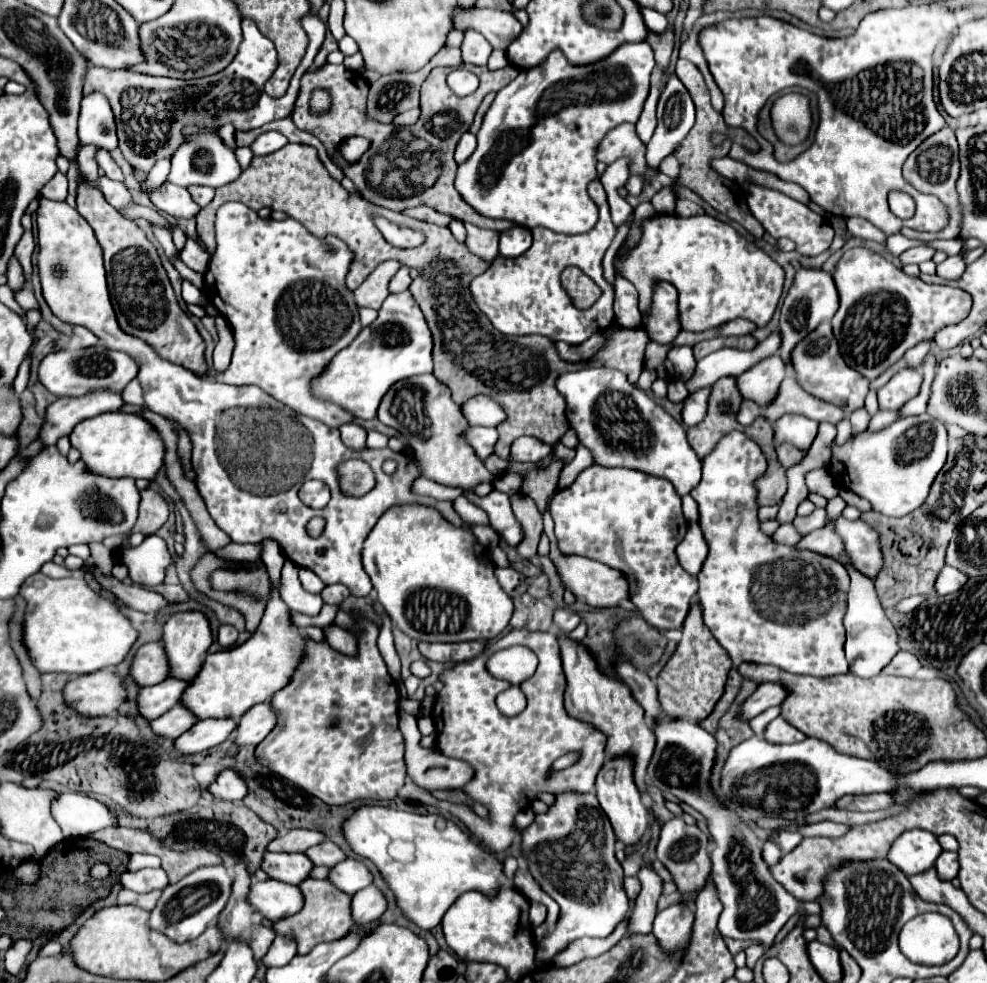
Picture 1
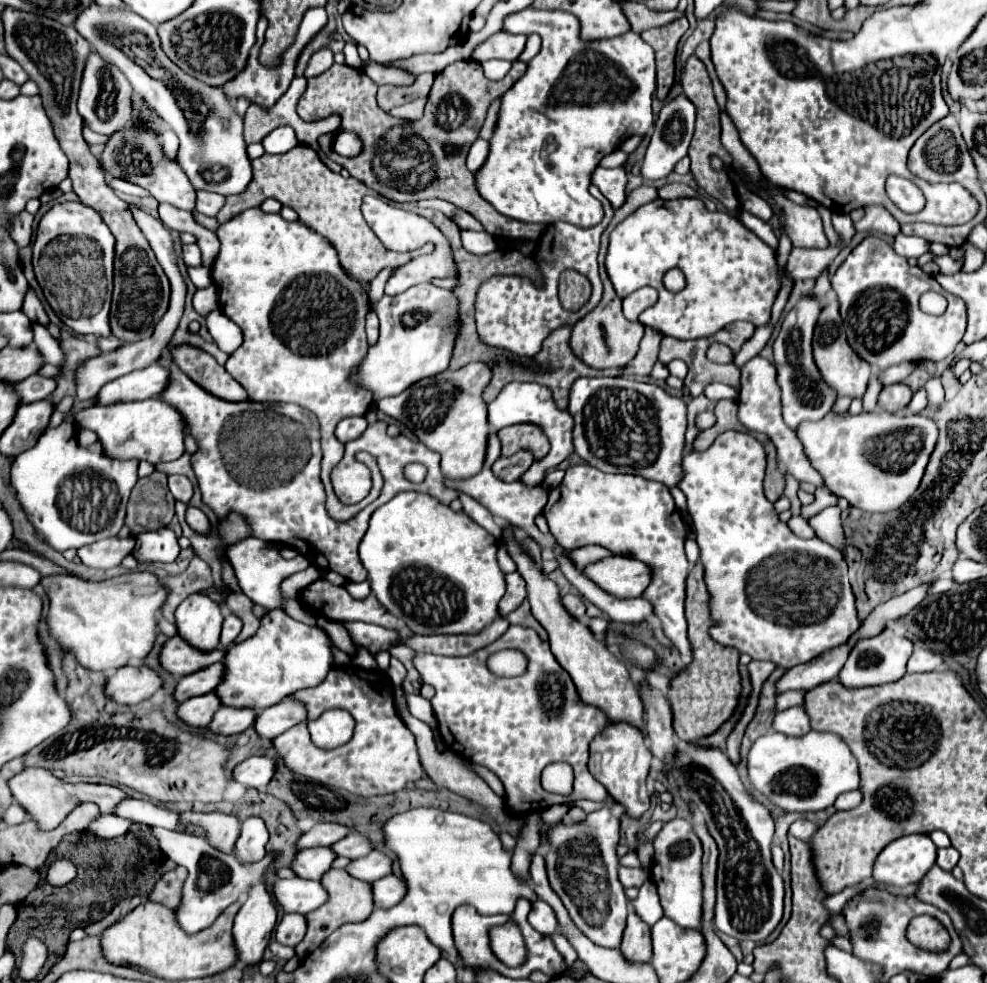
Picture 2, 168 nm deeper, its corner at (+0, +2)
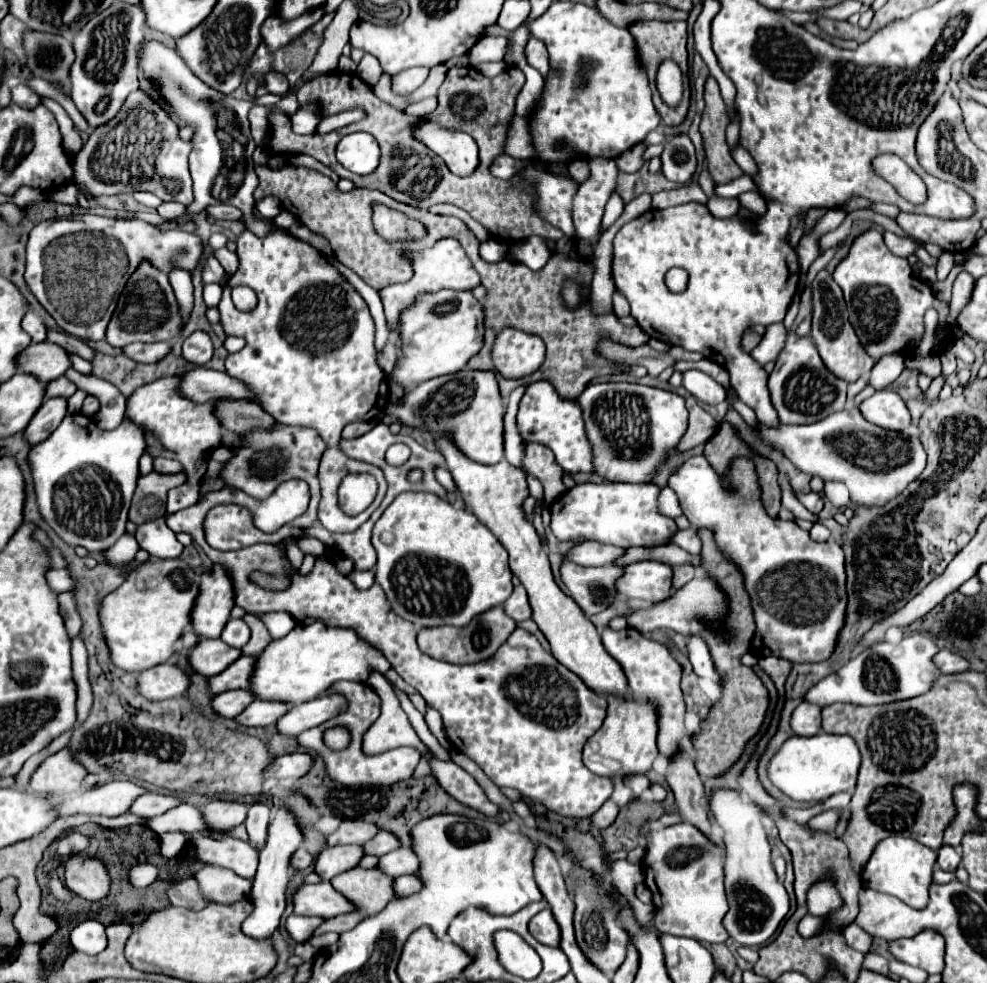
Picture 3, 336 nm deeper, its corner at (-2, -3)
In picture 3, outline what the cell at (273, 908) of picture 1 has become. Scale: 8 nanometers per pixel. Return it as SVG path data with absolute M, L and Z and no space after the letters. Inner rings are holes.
M331 882L303 884L293 896L293 902L295 902L295 912L301 916L333 918L355 910L355 906L331 886Z

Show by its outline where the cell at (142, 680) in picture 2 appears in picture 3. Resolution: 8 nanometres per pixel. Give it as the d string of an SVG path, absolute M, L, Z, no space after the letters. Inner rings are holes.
M165 662L149 670L143 670L139 674L139 686L145 698L167 700L167 698L183 696L191 686L191 678L183 668Z

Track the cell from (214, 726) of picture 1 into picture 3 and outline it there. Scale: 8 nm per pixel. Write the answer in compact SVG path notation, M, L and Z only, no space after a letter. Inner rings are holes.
M255 700L251 702L243 714L237 716L239 724L243 726L269 726L275 724L281 716L285 716L289 706L285 702L273 702L273 700Z

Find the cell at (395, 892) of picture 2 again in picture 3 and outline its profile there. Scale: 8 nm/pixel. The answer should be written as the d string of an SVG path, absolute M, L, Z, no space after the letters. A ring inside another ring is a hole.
M415 874L413 876L399 876L395 880L395 890L397 890L397 896L405 898L405 896L411 896L415 892L419 892L423 888L423 880L417 878Z

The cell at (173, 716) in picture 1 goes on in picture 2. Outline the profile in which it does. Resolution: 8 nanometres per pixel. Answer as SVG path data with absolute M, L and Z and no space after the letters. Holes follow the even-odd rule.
M205 693L183 701L183 705L179 705L175 713L185 725L199 729L211 721L215 709L219 709L219 699L215 697L215 693Z

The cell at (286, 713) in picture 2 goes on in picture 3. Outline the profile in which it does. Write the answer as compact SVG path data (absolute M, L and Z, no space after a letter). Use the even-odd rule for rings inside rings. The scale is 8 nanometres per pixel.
M323 694L315 700L309 700L305 704L297 704L291 706L289 714L285 714L285 718L281 718L277 722L277 728L281 734L287 736L297 736L307 728L319 726L335 716L339 716L341 712L345 712L347 708L347 698L341 694Z

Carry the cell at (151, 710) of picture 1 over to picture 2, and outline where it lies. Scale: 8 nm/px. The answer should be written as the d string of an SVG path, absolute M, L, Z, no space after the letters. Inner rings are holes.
M213 663L213 665L205 667L205 669L199 669L195 673L185 675L175 685L175 691L173 691L175 701L177 703L183 703L189 697L211 693L215 689L215 685L219 683L219 677L221 675L223 675L223 663Z

